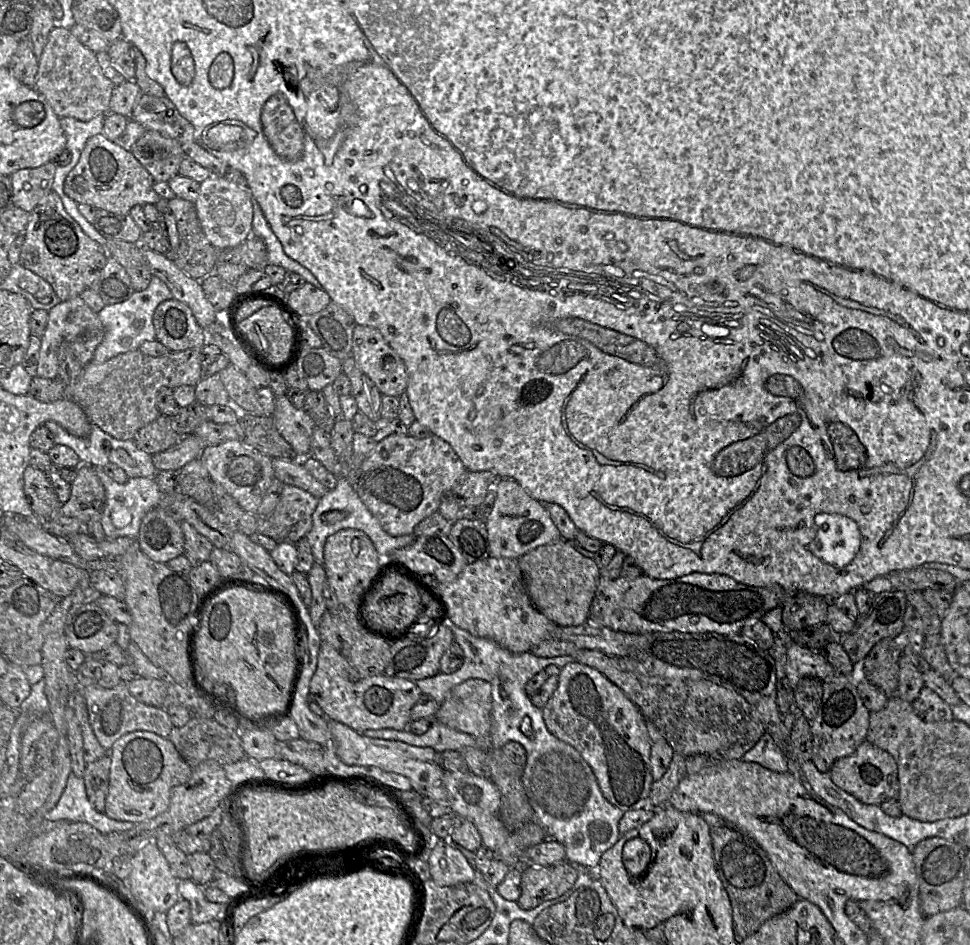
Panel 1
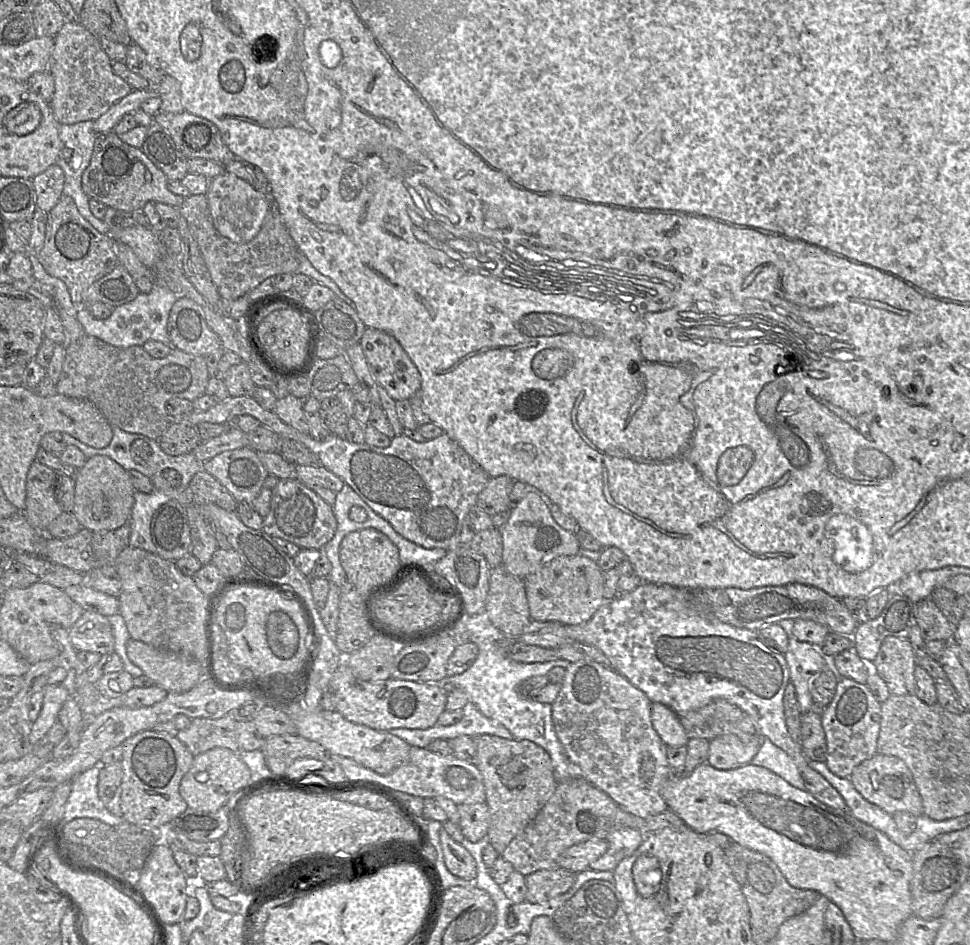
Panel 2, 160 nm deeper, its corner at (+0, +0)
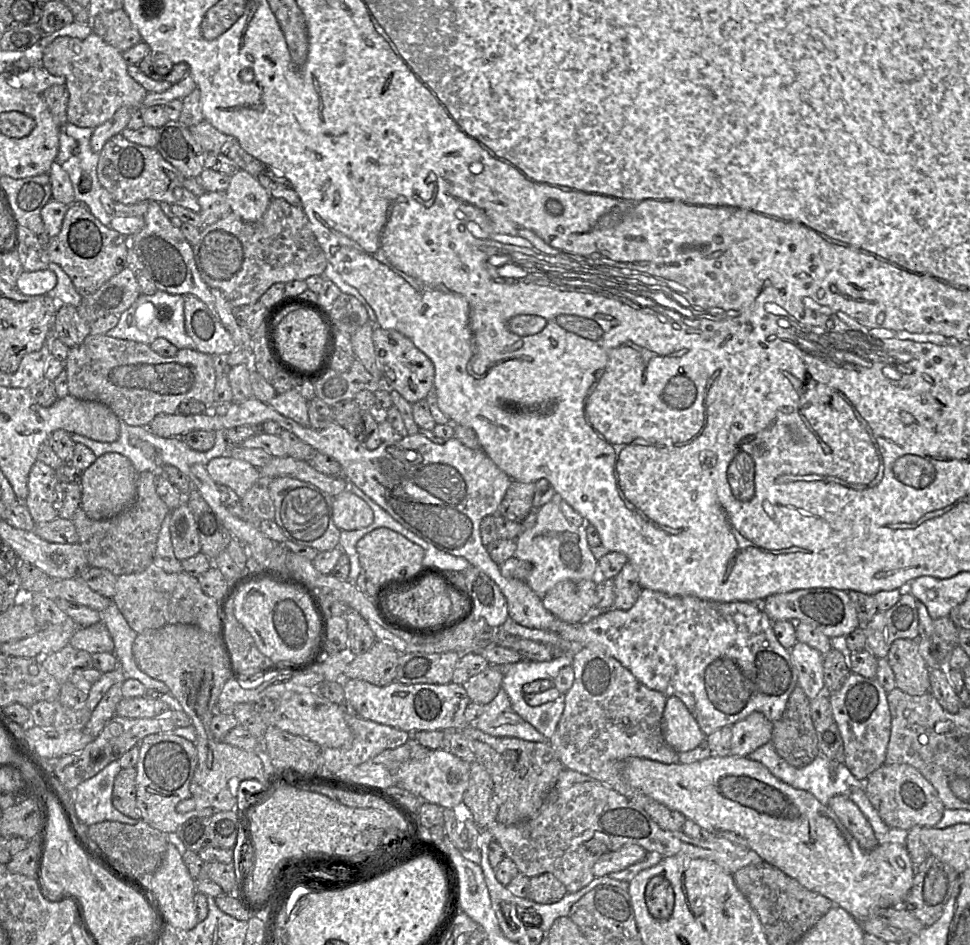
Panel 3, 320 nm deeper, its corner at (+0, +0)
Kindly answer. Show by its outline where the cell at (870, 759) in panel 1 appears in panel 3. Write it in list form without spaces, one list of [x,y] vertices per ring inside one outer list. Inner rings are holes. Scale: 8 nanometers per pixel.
[[[907,764],[883,765],[868,776],[864,791],[882,821],[896,833],[914,827],[935,828],[944,813],[934,787],[914,767]]]

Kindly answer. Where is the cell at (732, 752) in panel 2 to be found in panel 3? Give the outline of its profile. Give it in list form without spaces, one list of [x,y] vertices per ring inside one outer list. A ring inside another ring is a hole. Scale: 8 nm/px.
[[[754,712],[731,726],[731,756],[747,757],[772,738],[773,723],[762,713]]]

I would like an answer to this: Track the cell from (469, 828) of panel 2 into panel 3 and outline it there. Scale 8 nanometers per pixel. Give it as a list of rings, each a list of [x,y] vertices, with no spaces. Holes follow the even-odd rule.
[[[478,761],[470,763],[470,777],[463,804],[470,810],[481,830],[496,821],[498,806],[493,782],[485,767]]]

